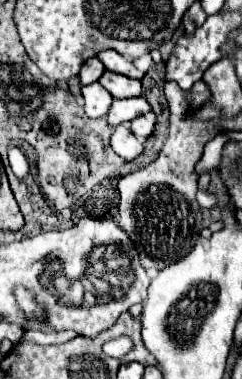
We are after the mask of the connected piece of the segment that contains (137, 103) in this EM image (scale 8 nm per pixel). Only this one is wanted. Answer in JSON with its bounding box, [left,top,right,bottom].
[107,96,151,126]

